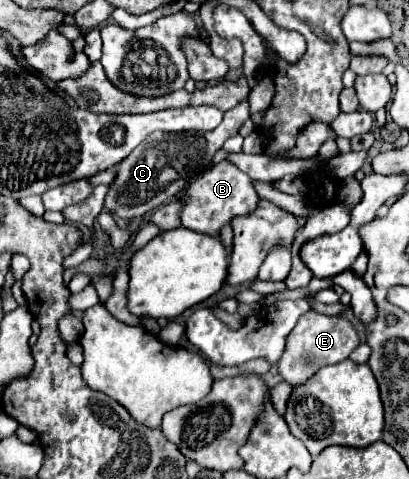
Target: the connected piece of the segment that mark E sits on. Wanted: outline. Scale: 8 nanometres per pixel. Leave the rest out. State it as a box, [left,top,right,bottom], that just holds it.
[280,312,360,386]

